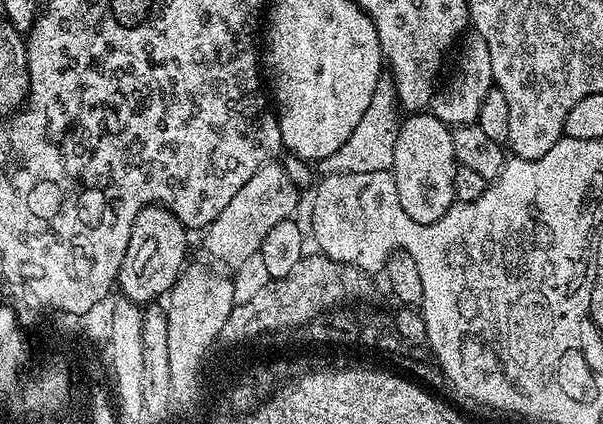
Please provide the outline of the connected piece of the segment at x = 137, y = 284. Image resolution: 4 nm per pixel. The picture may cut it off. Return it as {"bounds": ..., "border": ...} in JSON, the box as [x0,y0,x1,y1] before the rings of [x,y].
{"bounds":[117,204,189,306],"border":[[[149,204],[143,208],[133,222],[123,268],[119,271],[117,288],[121,296],[140,306],[166,297],[188,263],[187,236],[189,229],[167,208],[159,204]]]}

